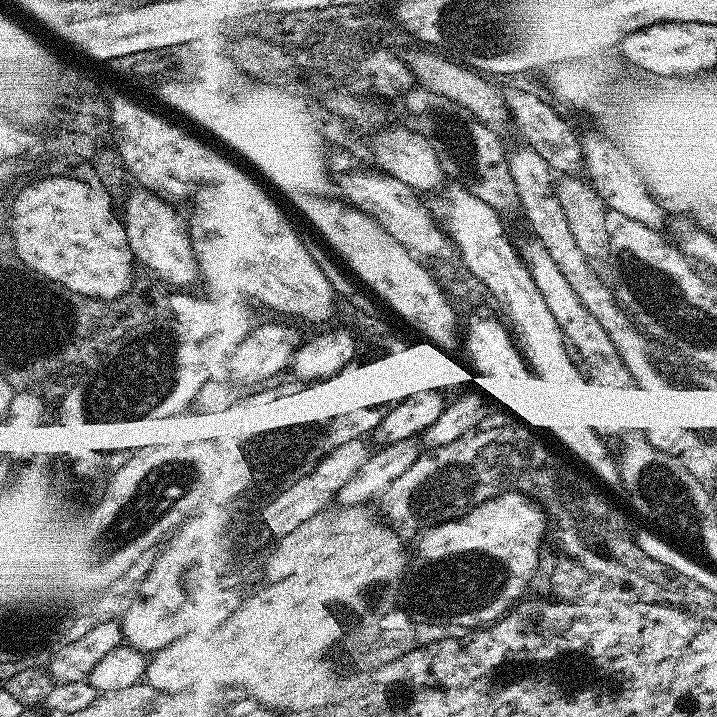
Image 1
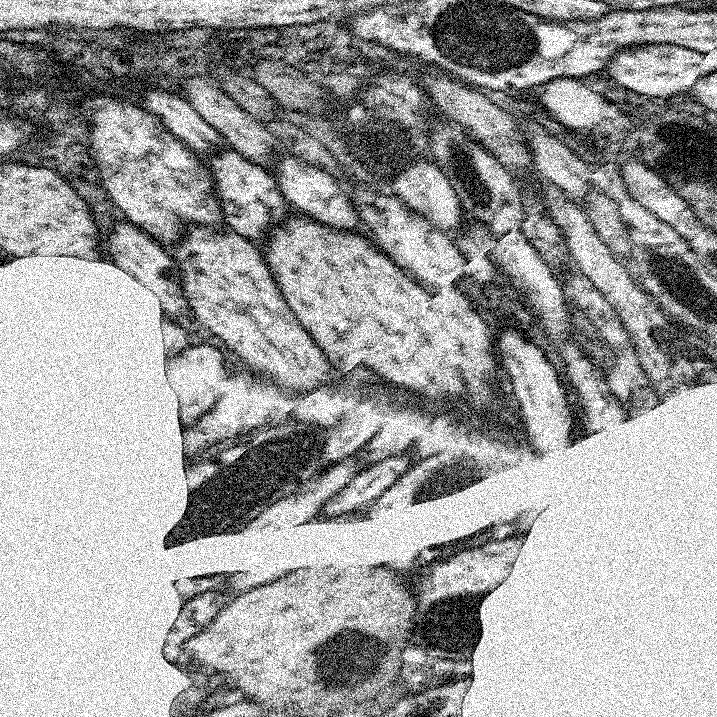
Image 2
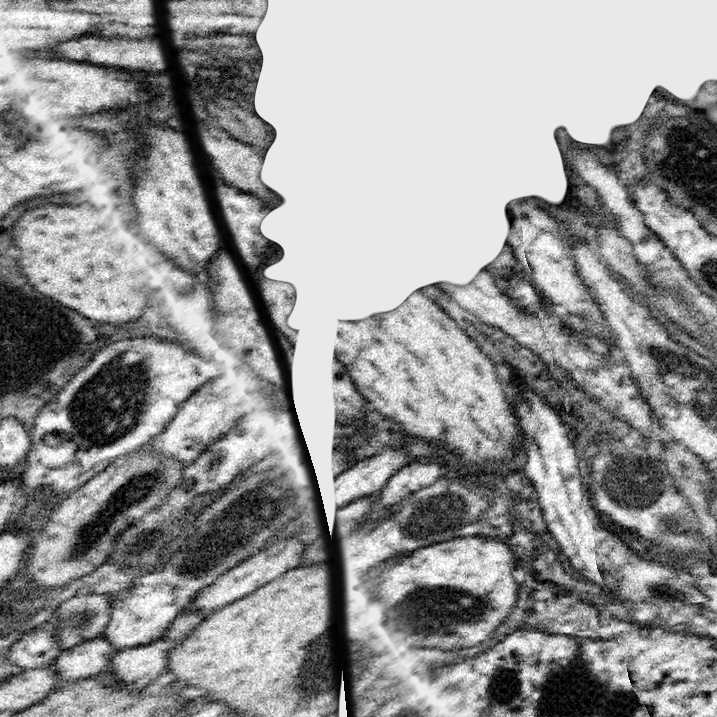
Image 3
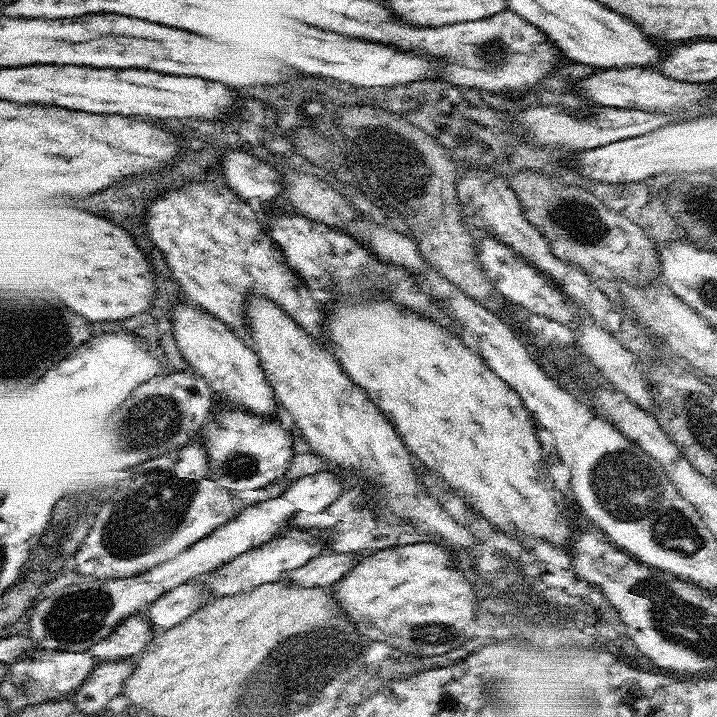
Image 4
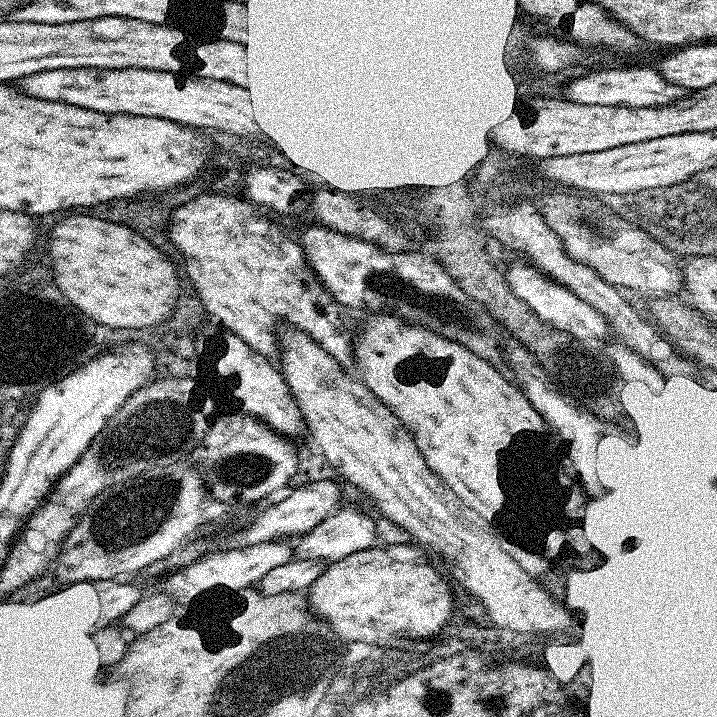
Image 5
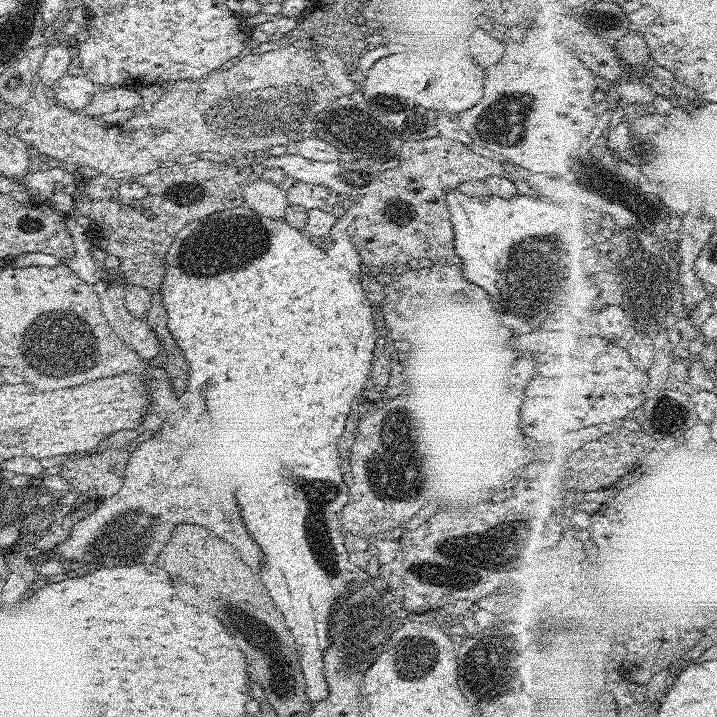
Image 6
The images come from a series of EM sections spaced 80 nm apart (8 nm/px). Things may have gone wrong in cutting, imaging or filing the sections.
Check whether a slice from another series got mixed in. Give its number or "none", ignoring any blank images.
6

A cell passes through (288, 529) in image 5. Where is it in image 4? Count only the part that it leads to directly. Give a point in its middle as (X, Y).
(313, 494)

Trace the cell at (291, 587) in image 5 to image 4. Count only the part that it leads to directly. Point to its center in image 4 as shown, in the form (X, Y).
(325, 571)

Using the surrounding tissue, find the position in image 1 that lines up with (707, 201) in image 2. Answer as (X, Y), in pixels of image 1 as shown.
(690, 210)

